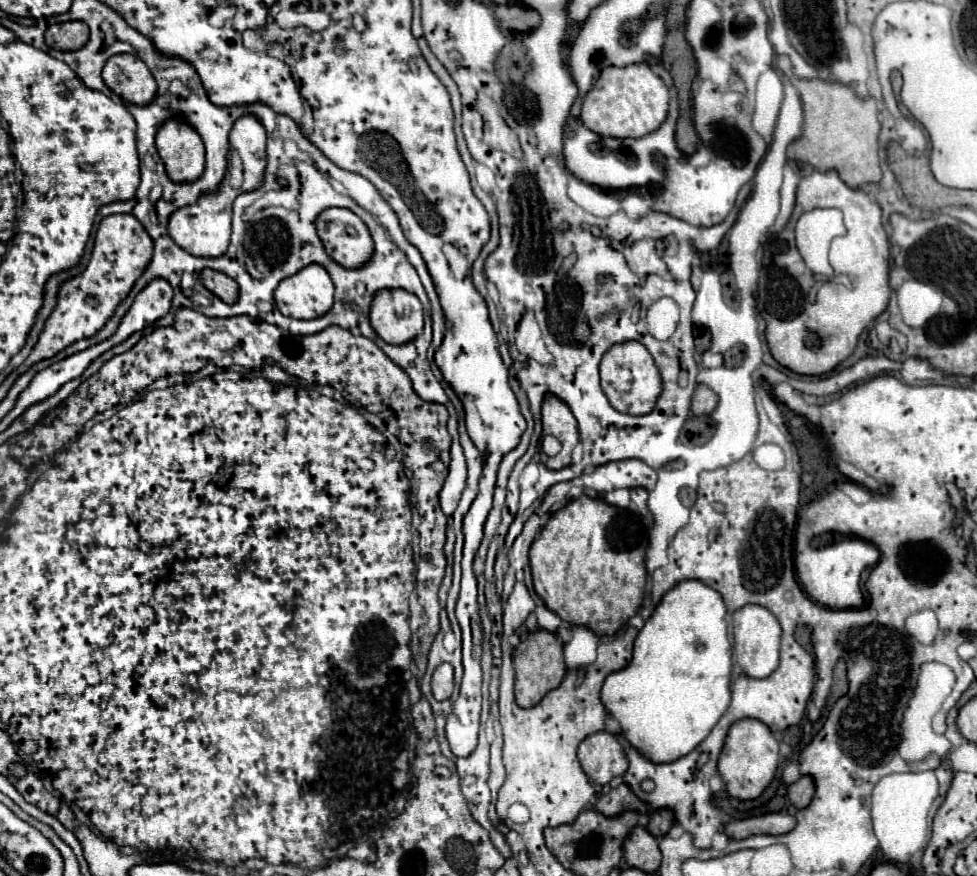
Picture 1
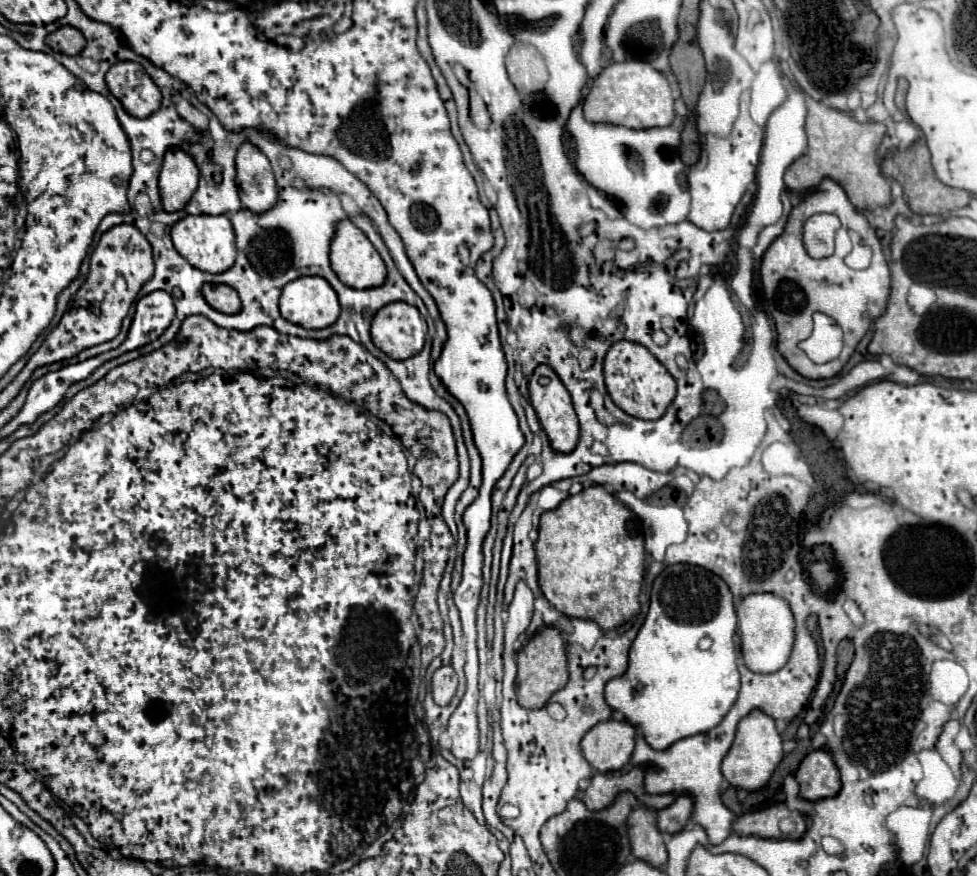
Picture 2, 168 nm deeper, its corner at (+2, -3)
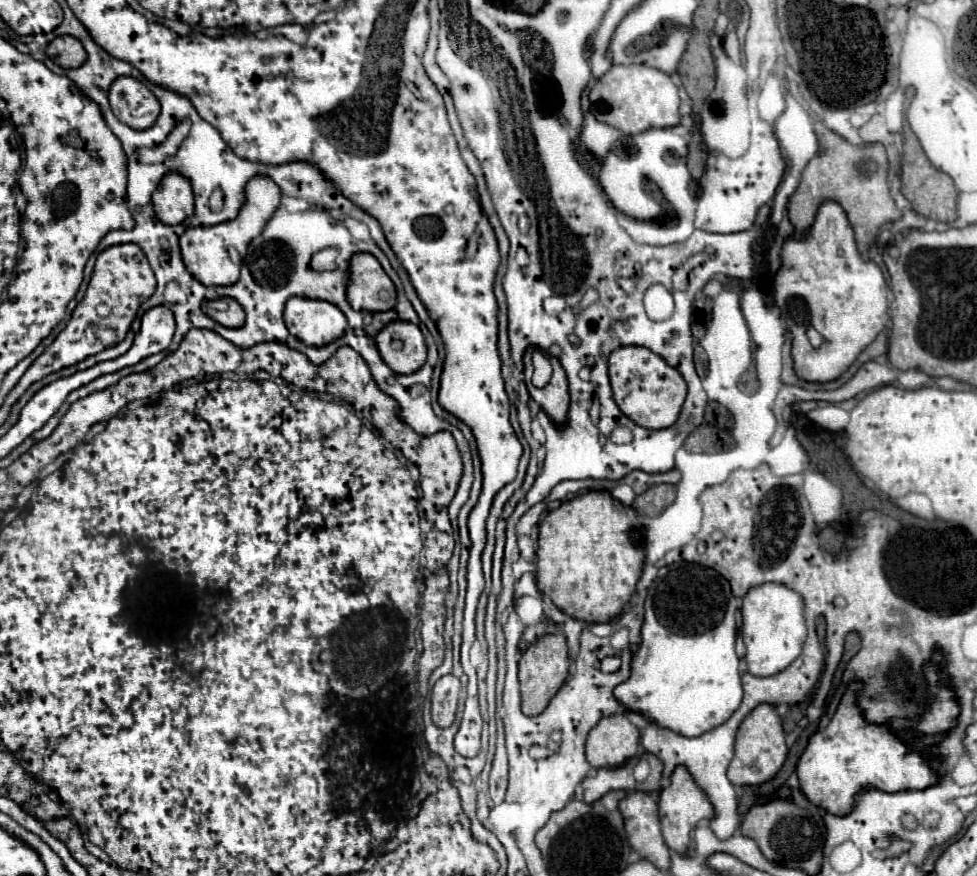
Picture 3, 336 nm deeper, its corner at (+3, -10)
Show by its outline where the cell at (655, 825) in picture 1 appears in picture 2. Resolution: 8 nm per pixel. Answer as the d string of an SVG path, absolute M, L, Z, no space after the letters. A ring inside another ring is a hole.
M688 794L676 796L674 804L656 812L660 832L668 832L668 834L680 832L684 828L684 824L690 820L692 810L694 810L694 798L692 796L688 796Z

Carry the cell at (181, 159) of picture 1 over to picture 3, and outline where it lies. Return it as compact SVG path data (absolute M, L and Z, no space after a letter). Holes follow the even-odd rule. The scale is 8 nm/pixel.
M165 173L165 177L159 183L159 189L153 193L153 207L161 223L185 223L193 215L191 183L181 173Z

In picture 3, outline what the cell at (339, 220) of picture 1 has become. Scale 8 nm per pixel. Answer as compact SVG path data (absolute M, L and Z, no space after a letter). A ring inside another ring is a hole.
M353 255L353 259L349 261L349 287L347 287L347 299L351 303L353 309L365 309L365 311L387 311L395 305L395 285L393 281L387 277L387 273L383 271L383 267L379 265L379 261L373 255ZM381 293L387 293L389 297L383 299Z

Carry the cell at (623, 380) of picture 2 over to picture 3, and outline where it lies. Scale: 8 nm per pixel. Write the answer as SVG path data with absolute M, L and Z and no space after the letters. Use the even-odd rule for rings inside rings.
M619 347L609 357L609 379L615 403L637 425L647 429L663 429L677 421L687 395L687 385L681 373L669 367L659 355L645 347Z

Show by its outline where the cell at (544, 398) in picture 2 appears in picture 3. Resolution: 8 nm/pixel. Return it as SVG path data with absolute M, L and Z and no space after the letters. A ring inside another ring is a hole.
M529 349L523 357L523 361L525 361L525 383L527 383L527 389L529 389L529 395L541 407L541 411L545 411L545 415L549 415L549 419L555 425L565 425L567 423L567 411L569 411L569 391L567 391L565 371L563 371L559 359L551 357L553 377L551 377L547 387L535 389L533 383L531 383L531 375L533 375L531 351L533 349Z

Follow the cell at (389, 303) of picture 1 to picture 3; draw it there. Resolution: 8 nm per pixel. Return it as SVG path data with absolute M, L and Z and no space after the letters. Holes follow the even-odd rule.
M393 321L377 333L377 349L381 359L395 371L409 375L427 359L427 345L421 329L415 323Z

